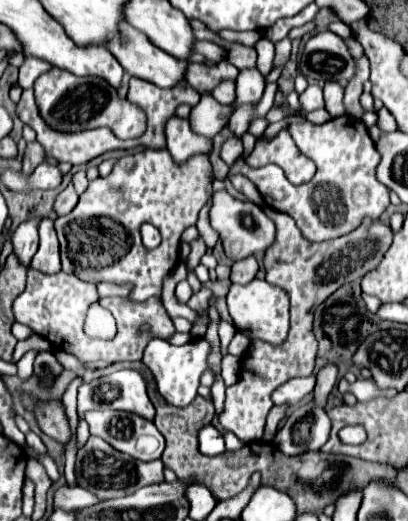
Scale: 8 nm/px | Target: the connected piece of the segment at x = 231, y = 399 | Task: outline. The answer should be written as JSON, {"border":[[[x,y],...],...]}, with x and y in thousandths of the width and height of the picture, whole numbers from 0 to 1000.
{"border":[[[647,399],[647,407],[676,426],[681,438],[676,464],[652,480],[647,495],[652,537],[667,549],[686,549],[711,568],[711,637],[686,664],[623,649],[618,672],[608,672],[588,691],[583,733],[554,745],[554,772],[544,795],[534,798],[534,810],[554,825],[574,829],[598,852],[642,845],[652,798],[667,787],[667,752],[686,737],[725,722],[765,722],[779,679],[779,653],[765,626],[775,591],[843,541],[877,537],[902,518],[912,518],[961,468],[961,441],[931,422],[892,422],[882,438],[848,453],[799,464],[765,464],[745,457],[745,449],[725,438],[725,426],[706,411],[691,411],[672,399]]]}

